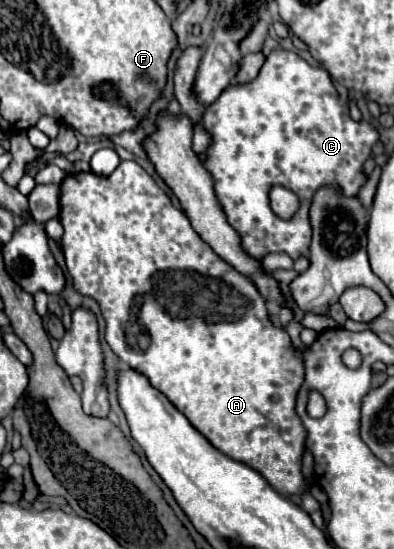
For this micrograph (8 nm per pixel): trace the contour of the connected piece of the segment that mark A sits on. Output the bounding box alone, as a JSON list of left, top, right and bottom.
[59,161,309,497]

